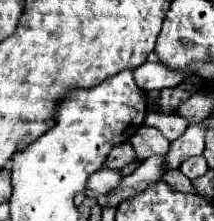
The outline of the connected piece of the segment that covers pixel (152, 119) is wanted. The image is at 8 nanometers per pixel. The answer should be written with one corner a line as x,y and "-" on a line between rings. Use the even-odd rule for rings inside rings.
148,110
146,118
144,118
144,126
158,128
170,142
174,142
176,138
180,138
184,134
184,130
188,128
188,122
184,118
180,118
178,114
162,116
162,114
156,114
154,110

